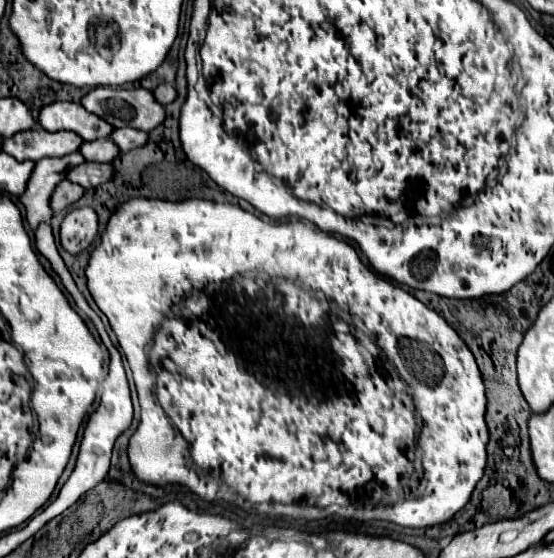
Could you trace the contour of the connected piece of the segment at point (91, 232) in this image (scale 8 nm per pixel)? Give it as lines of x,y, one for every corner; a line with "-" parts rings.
89,207
69,211
59,229
61,245
71,255
77,255
83,249
87,249
95,239
95,235
97,235
97,213

